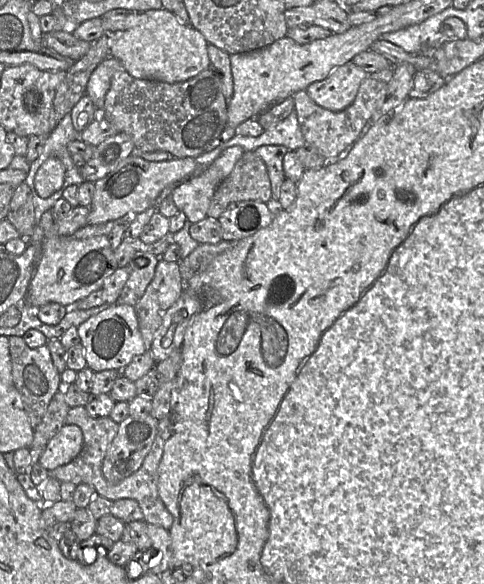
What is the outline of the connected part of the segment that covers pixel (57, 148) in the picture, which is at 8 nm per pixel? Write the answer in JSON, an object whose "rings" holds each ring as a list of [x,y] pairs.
{"rings":[[[70,113],[64,115],[55,129],[48,135],[41,153],[30,163],[29,171],[25,179],[26,185],[31,189],[34,188],[34,177],[39,167],[50,157],[58,158],[66,169],[78,167],[72,160],[67,145],[69,142],[78,139],[78,133],[72,124]]]}

